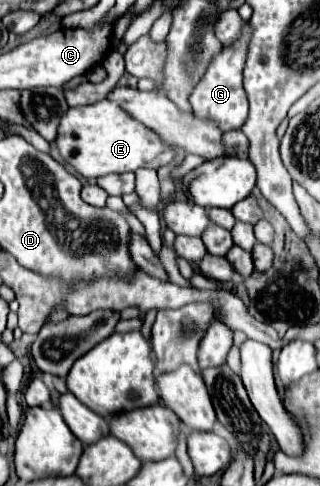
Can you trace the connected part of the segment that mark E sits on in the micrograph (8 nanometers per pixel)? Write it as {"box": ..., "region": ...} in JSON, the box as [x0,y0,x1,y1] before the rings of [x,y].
{"box":[55,101,175,177],"region":[[[97,101],[85,107],[69,107],[57,127],[55,145],[59,155],[83,177],[103,177],[109,173],[127,173],[139,167],[159,169],[171,163],[175,153],[157,133],[135,121],[115,101]]]}

